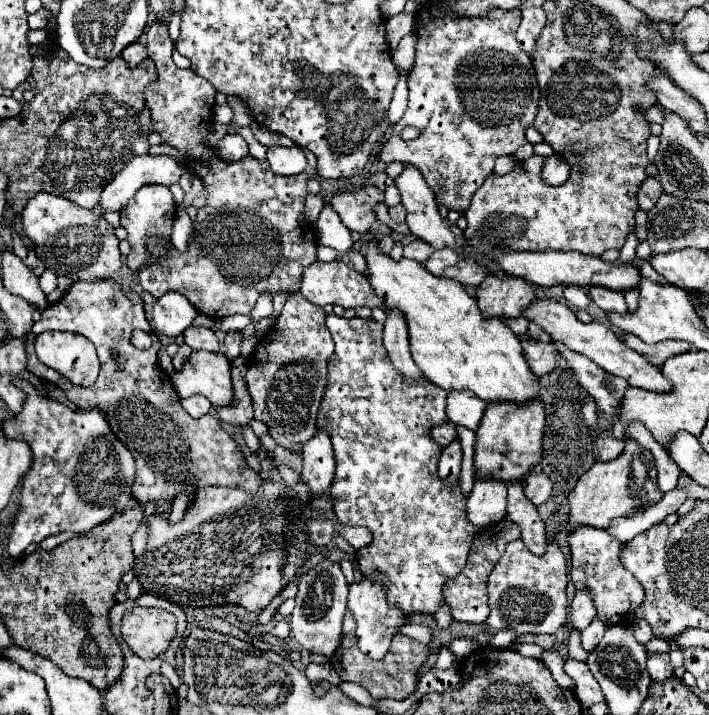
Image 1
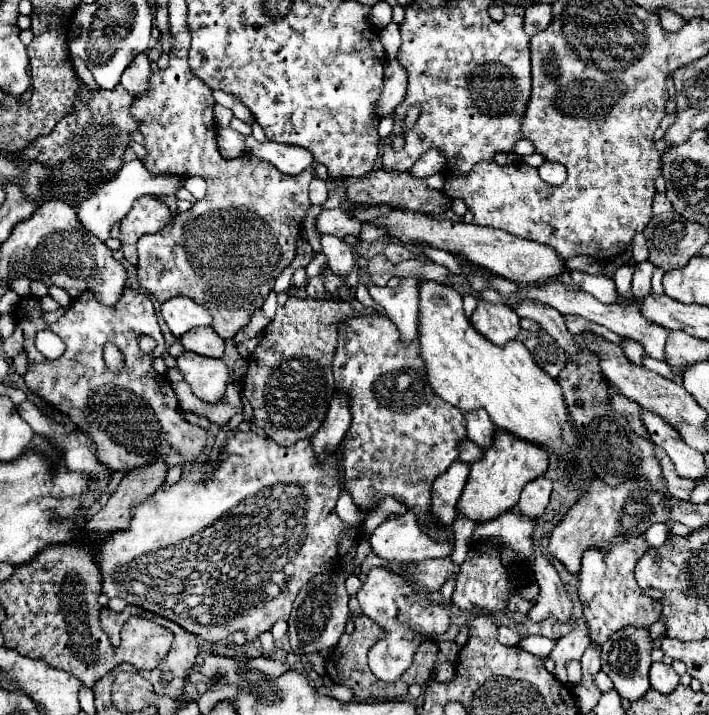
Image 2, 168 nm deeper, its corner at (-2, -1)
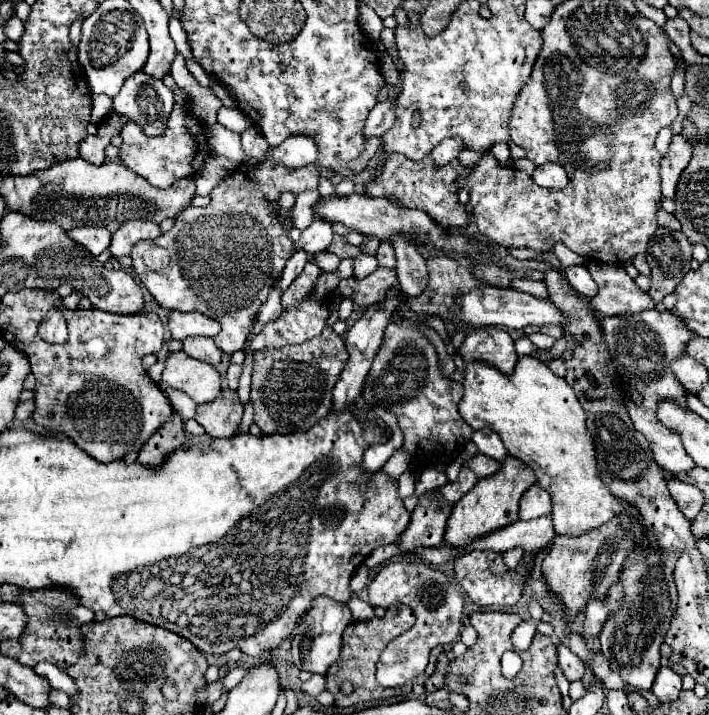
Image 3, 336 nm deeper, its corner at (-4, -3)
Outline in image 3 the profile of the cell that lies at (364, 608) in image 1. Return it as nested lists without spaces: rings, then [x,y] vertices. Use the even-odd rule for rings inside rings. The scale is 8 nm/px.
[[[400,561],[384,565],[378,575],[368,585],[368,599],[374,607],[388,609],[390,605],[406,605],[414,611],[416,623],[408,631],[404,631],[398,639],[390,641],[388,647],[380,653],[376,663],[376,679],[383,688],[401,687],[408,681],[416,679],[424,673],[428,665],[428,653],[436,645],[452,643],[458,639],[462,629],[462,593],[456,585],[448,581],[448,577],[422,563],[422,561]]]

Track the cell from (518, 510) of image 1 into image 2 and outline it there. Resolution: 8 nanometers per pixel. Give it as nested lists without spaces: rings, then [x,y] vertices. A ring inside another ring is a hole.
[[[536,549],[536,561],[534,561],[534,575],[540,585],[540,595],[538,603],[530,611],[530,619],[540,623],[548,617],[560,621],[560,623],[570,623],[572,621],[572,601],[554,569],[554,565],[544,559],[544,555]]]

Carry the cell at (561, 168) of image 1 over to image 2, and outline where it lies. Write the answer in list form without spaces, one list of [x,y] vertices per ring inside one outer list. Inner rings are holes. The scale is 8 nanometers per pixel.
[[[544,161],[538,173],[540,173],[540,179],[550,185],[562,185],[566,181],[566,169],[556,161]]]

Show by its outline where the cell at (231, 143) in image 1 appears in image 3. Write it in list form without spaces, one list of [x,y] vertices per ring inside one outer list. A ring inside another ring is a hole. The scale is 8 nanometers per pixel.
[[[216,123],[216,125],[208,127],[206,137],[208,137],[208,145],[210,145],[212,153],[226,157],[228,161],[232,161],[236,165],[240,165],[246,159],[242,143],[240,143],[240,133],[230,131],[228,127]]]

